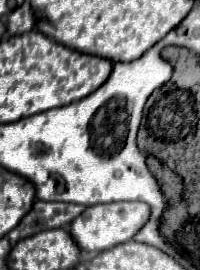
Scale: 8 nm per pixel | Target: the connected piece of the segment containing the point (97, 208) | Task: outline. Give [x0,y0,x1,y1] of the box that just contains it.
[70,202,148,252]

